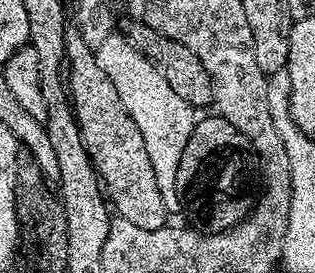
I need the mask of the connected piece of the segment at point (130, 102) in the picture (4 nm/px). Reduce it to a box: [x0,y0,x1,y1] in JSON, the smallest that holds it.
[95,34,195,212]

